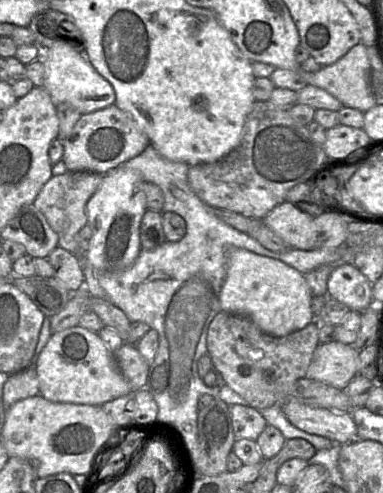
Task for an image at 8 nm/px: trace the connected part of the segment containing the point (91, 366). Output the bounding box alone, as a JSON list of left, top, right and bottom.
[35,326,132,405]

